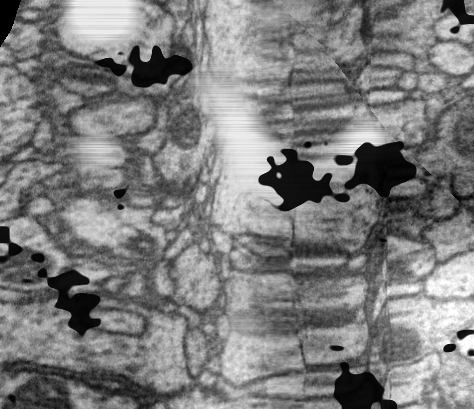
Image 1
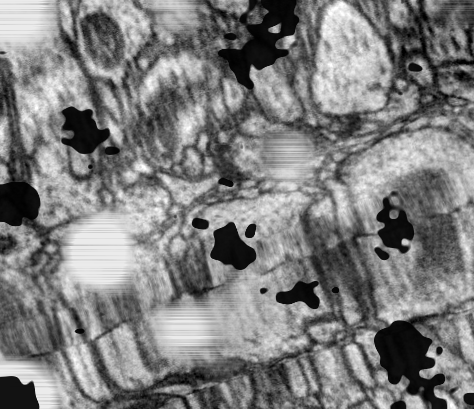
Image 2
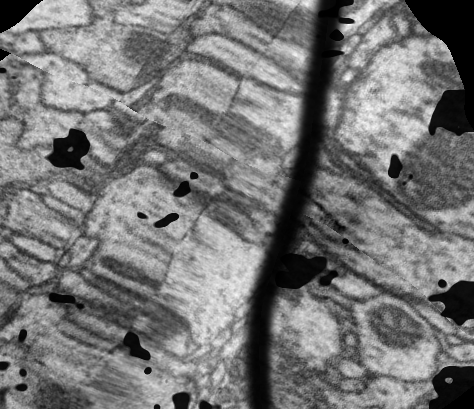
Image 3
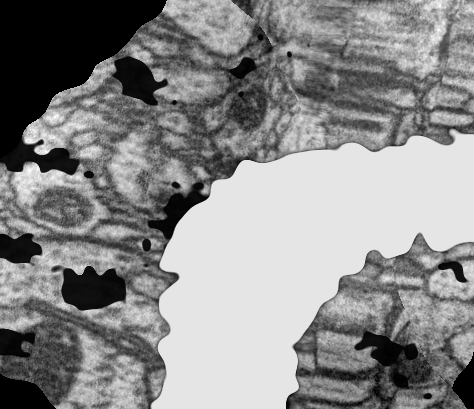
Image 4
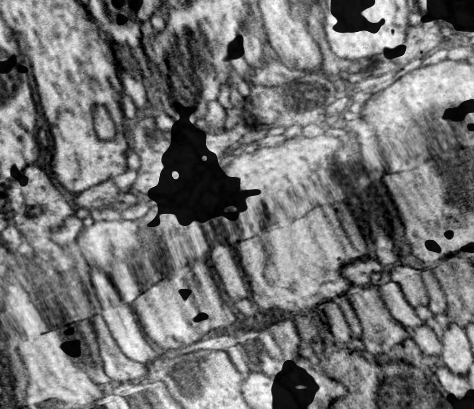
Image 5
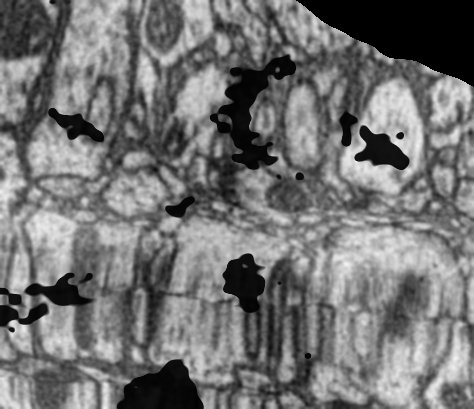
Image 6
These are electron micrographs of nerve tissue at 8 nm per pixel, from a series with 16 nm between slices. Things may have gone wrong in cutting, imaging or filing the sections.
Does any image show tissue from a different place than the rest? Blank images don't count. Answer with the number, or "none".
none

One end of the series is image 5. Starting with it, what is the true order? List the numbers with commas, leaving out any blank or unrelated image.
5, 2, 4, 3, 6, 1

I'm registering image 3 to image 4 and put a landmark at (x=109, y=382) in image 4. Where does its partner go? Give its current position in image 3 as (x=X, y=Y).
(x=379, y=130)

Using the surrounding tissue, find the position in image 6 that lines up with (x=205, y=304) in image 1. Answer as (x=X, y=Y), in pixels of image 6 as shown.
(x=109, y=200)

